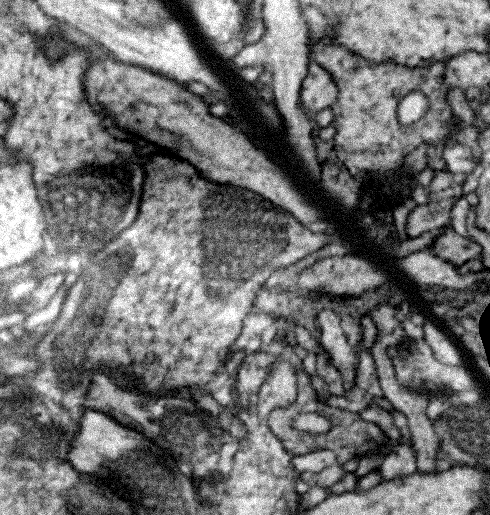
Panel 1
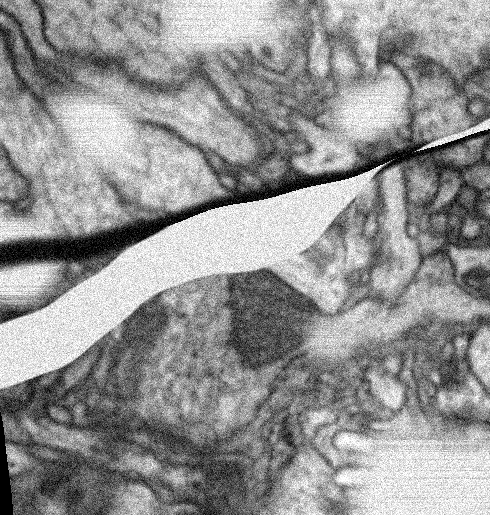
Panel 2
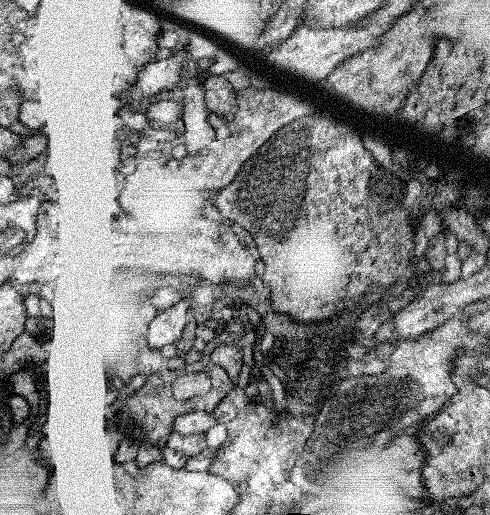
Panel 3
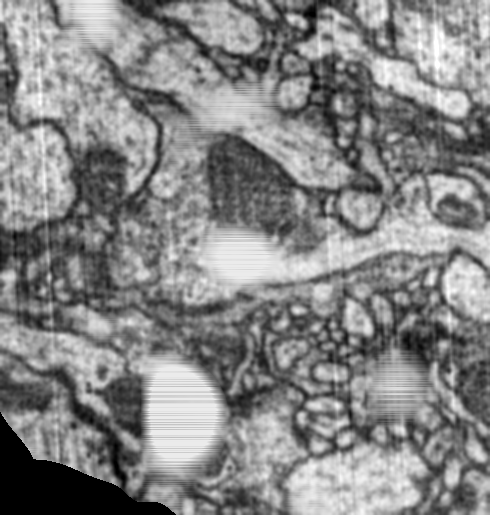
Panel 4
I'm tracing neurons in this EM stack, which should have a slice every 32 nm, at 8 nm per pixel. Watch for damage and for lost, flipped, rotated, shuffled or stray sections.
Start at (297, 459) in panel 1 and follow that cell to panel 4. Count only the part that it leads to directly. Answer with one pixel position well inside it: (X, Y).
(324, 404)

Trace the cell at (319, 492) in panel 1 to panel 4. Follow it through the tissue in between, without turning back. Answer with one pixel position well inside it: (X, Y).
(318, 446)

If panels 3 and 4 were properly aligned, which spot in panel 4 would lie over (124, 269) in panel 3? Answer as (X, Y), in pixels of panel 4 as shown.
(394, 254)

